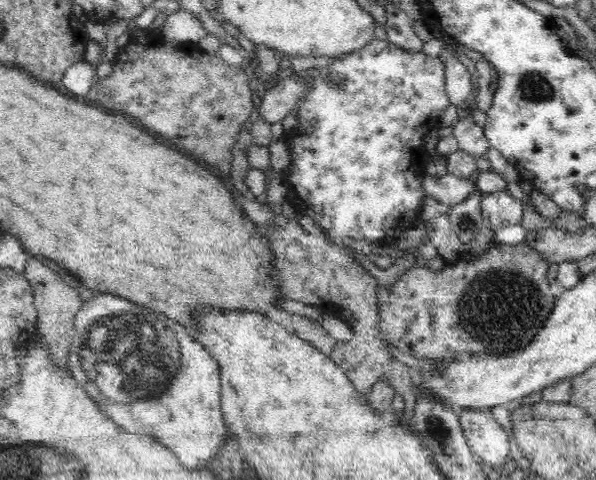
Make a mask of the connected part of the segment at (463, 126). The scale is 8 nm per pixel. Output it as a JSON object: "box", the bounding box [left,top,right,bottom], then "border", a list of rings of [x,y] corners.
{"box":[452,111,490,157],"border":[[[468,111],[453,124],[452,134],[458,139],[461,150],[473,156],[486,157],[490,147],[489,140],[484,134],[484,128],[473,120]]]}

